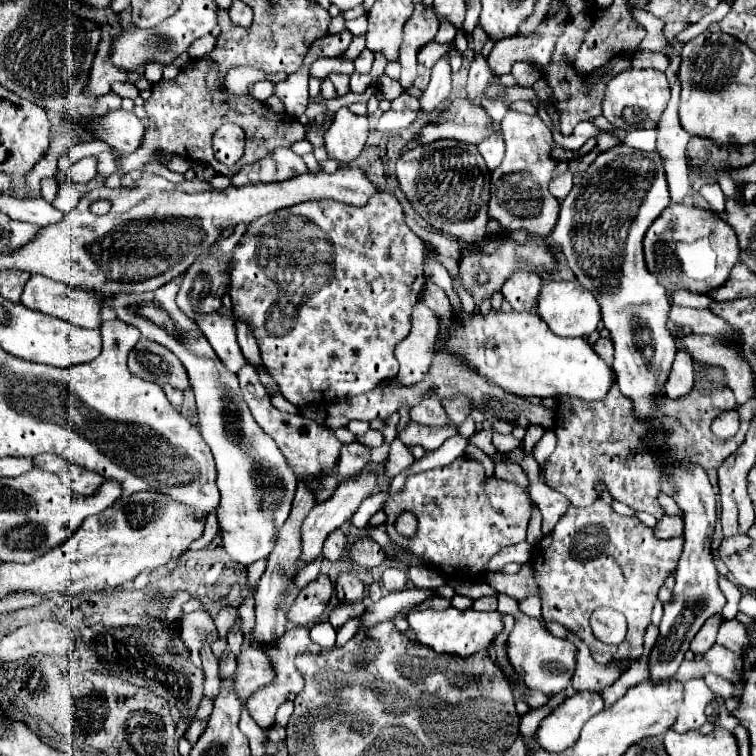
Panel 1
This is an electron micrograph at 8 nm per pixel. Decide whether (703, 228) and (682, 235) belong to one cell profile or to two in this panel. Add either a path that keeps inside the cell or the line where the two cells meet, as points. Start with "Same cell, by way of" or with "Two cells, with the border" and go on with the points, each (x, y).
Same cell, by way of (693, 234)

